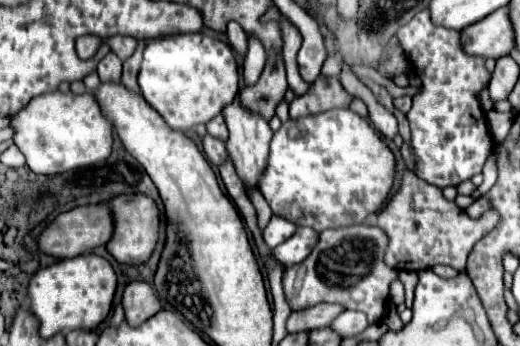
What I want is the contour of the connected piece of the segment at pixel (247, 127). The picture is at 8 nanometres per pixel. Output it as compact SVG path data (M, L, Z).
M236 96L234 102L228 104L228 106L222 110L222 116L224 116L224 120L226 120L226 124L228 124L228 130L230 130L230 138L228 138L228 142L226 142L226 148L228 148L228 154L230 154L232 160L234 160L236 172L238 172L238 176L244 180L244 186L256 186L262 170L266 168L268 144L270 144L270 140L272 140L270 124L266 122L266 118L262 118L262 116L258 116L256 112L250 112L248 108L244 108L242 102L240 102L240 96Z

